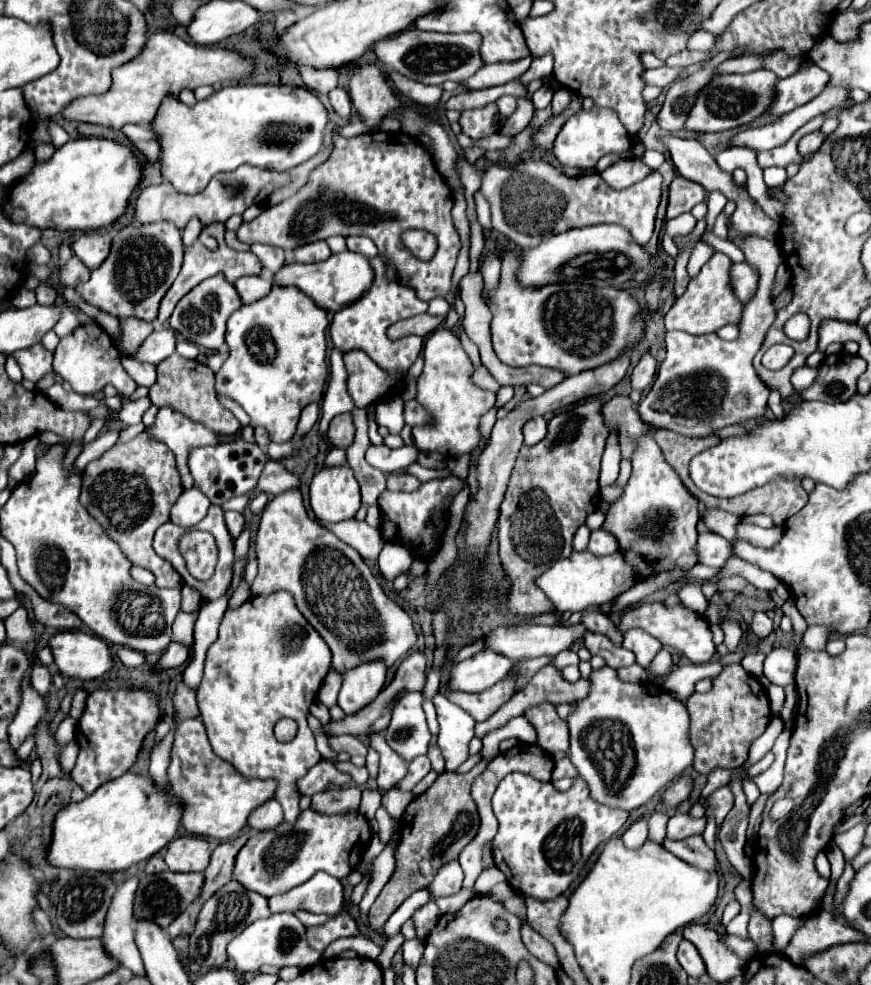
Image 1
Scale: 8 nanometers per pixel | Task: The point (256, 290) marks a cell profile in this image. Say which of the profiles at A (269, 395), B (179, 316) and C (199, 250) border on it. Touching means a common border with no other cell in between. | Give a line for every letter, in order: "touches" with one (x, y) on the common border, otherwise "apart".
A: touches (259, 299)
B: touches (238, 293)
C: touches (248, 275)

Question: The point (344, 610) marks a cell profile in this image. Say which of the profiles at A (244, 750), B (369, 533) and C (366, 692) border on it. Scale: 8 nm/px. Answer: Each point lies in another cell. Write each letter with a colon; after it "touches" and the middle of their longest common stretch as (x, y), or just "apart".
A: touches (303, 617)
B: touches (341, 540)
C: touches (366, 663)

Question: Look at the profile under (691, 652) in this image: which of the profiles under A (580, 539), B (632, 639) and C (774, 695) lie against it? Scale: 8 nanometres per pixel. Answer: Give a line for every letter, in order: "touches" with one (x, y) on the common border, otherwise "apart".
A: apart
B: touches (646, 632)
C: apart

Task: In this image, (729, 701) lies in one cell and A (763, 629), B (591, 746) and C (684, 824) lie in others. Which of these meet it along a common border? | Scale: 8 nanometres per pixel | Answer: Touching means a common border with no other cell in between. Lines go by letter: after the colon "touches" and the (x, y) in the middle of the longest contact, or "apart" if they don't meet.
A: apart
B: touches (688, 734)
C: apart

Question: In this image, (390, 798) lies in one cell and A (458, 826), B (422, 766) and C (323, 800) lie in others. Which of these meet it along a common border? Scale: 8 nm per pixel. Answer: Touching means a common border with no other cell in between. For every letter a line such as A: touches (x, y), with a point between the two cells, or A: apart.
A: touches (405, 808)
B: touches (402, 790)
C: apart

